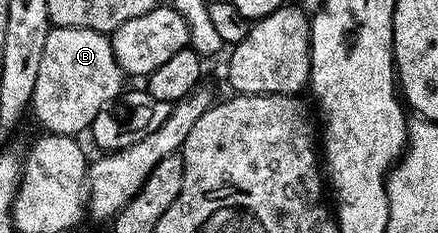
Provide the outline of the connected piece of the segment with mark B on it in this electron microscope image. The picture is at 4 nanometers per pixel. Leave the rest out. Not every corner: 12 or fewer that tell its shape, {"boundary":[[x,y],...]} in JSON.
{"boundary":[[50,28],[31,102],[45,133],[81,135],[122,96],[113,42]]}

